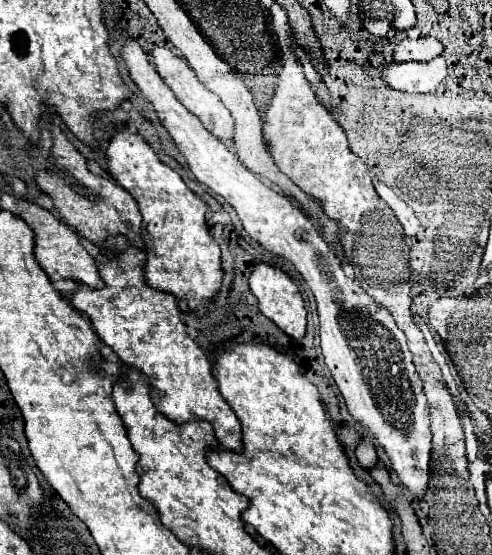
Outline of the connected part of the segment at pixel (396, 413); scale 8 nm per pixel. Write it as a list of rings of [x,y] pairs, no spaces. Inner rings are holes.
[[[127,40],[123,48],[123,62],[129,76],[155,106],[161,124],[175,140],[179,152],[187,158],[189,170],[195,178],[223,196],[239,214],[245,232],[257,240],[265,250],[287,258],[309,284],[319,312],[319,334],[325,364],[329,366],[339,392],[345,398],[349,414],[361,422],[361,426],[373,434],[385,448],[393,462],[401,484],[415,496],[423,496],[429,480],[429,452],[431,452],[431,420],[427,412],[427,398],[423,394],[423,382],[419,380],[411,362],[405,334],[397,328],[393,316],[375,302],[357,280],[349,278],[329,248],[329,244],[313,228],[297,208],[291,206],[287,196],[277,194],[265,186],[255,174],[251,174],[235,156],[225,148],[221,140],[215,140],[195,116],[175,100],[175,94],[159,80],[149,56]]]

